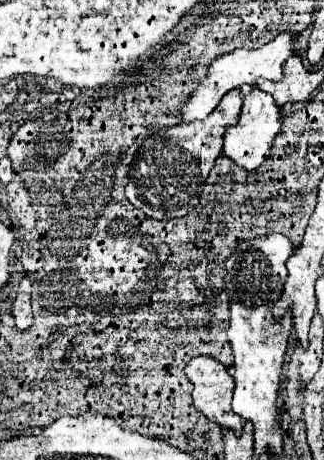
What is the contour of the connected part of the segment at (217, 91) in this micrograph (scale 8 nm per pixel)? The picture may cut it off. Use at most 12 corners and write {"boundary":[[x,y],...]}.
{"boundary":[[292,35],[212,61],[206,79],[178,107],[204,119],[220,99],[264,77],[280,81]]}

